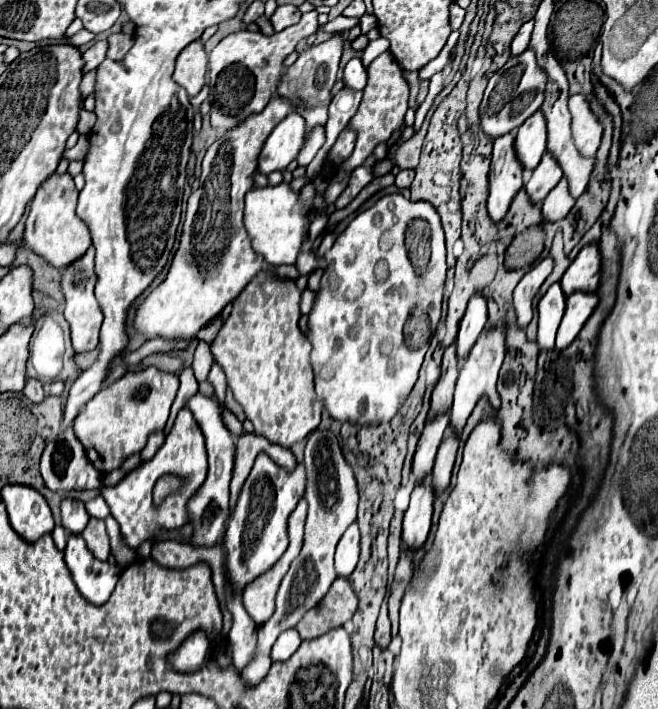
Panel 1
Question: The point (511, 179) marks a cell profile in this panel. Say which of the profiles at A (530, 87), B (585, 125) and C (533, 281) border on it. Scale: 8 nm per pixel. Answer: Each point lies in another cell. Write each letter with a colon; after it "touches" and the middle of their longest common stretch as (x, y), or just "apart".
A: touches (502, 134)
B: apart
C: apart

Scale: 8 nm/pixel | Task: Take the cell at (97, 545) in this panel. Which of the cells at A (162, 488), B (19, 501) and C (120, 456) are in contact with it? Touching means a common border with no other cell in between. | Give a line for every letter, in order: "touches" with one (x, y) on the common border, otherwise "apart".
A: apart
B: apart
C: apart

